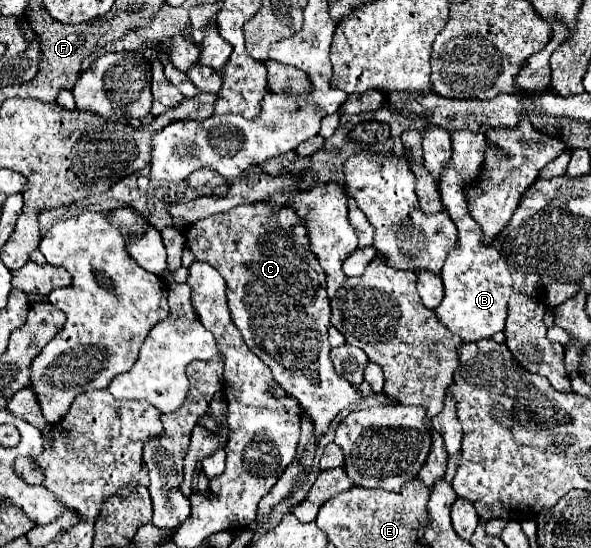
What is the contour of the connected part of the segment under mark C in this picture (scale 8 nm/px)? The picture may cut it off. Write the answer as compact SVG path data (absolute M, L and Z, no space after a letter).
M255 202L247 206L235 206L227 212L213 214L209 218L201 218L185 230L189 240L189 250L195 260L207 262L219 270L219 274L227 282L227 300L231 310L233 324L241 330L245 344L257 354L273 372L277 384L285 388L285 392L299 400L301 408L309 414L313 424L315 442L323 438L329 430L329 422L337 416L339 410L361 404L371 396L383 396L385 404L399 404L393 396L387 394L363 394L357 386L351 386L347 380L335 374L333 364L329 360L329 340L327 330L331 326L331 306L327 298L327 276L319 264L319 258L313 254L307 228L299 220L297 210L287 204L273 202Z

